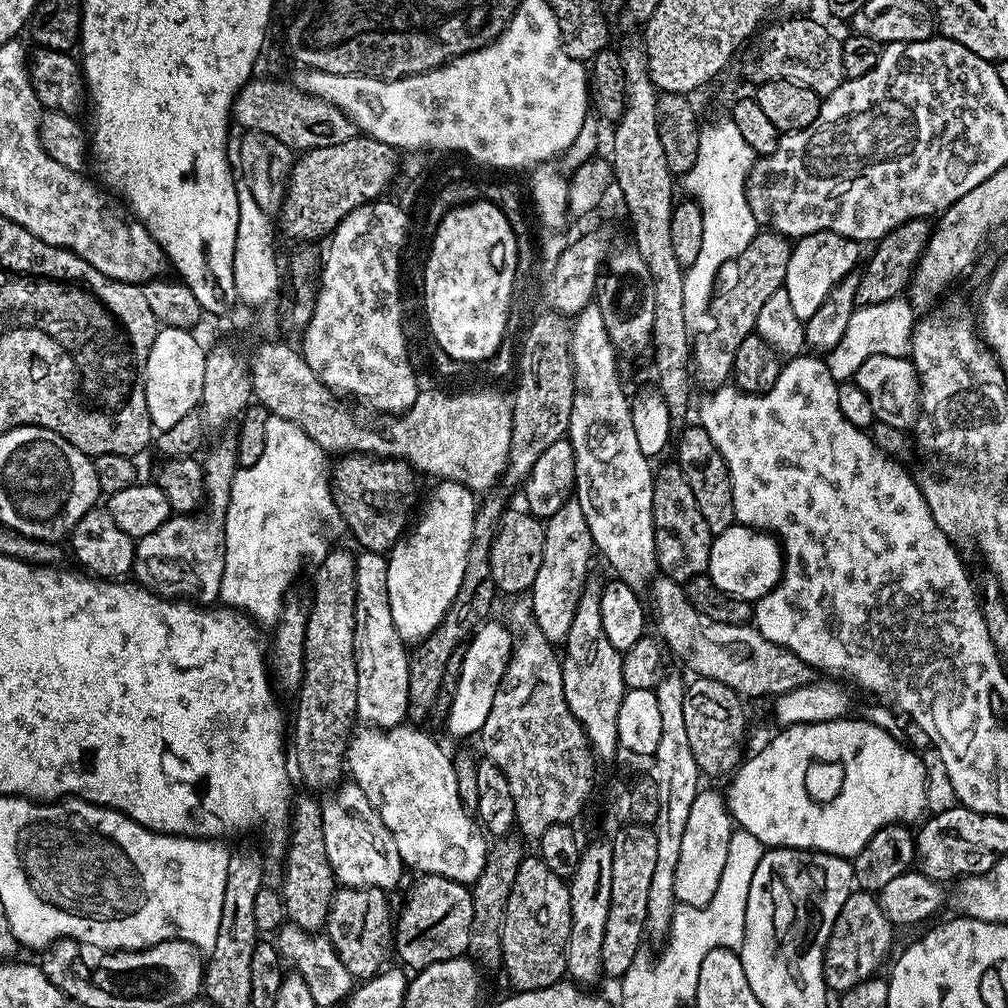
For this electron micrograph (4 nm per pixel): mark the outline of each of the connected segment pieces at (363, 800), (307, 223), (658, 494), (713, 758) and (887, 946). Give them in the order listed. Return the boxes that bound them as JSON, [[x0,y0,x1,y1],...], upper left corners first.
[[322,782,406,890],[278,134,398,242],[652,462,714,584],[682,677,746,777],[822,890,894,994]]

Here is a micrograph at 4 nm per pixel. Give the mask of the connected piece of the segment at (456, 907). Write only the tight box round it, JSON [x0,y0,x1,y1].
[394,875,474,970]

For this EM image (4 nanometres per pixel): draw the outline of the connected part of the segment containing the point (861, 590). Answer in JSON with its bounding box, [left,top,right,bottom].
[698,354,1005,694]

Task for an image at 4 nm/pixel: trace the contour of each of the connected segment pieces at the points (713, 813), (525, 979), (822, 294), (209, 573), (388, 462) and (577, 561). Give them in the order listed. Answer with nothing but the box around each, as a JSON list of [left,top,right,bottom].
[[674,787,734,908],[502,855,570,991],[783,232,861,321],[132,434,238,606],[331,454,418,553],[530,498,594,642]]

